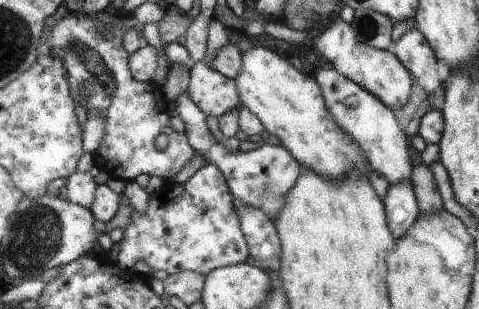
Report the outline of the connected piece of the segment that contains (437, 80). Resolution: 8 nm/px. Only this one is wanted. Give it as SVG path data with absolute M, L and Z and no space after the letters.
M417 27L408 29L391 50L427 92L431 109L442 109L446 87L437 69L437 55L426 36Z

